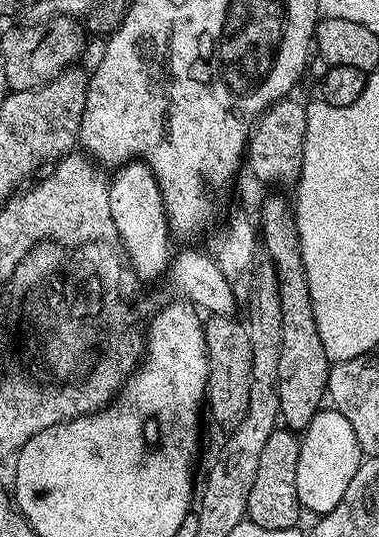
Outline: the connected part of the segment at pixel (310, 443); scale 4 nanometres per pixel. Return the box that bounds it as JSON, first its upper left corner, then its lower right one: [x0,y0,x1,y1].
[295,408,363,516]

